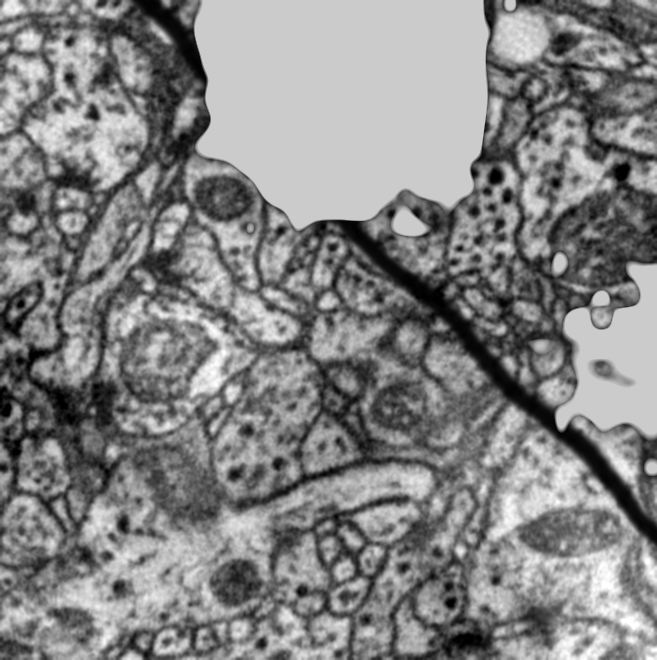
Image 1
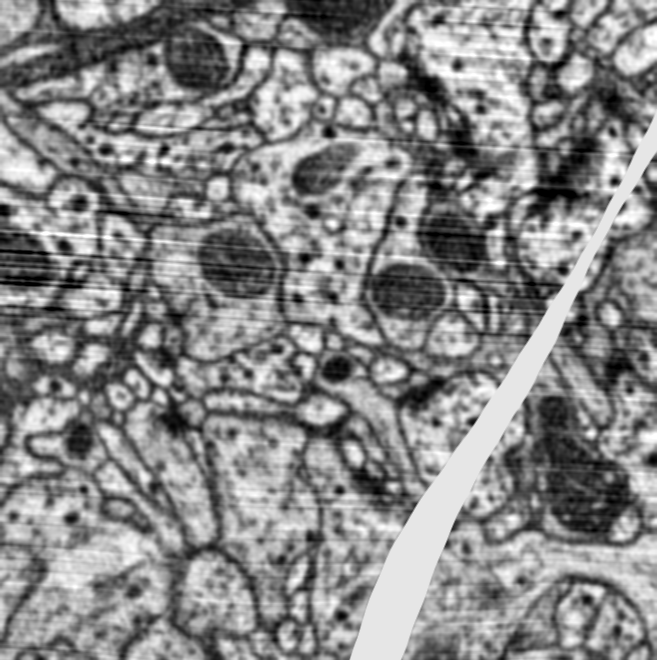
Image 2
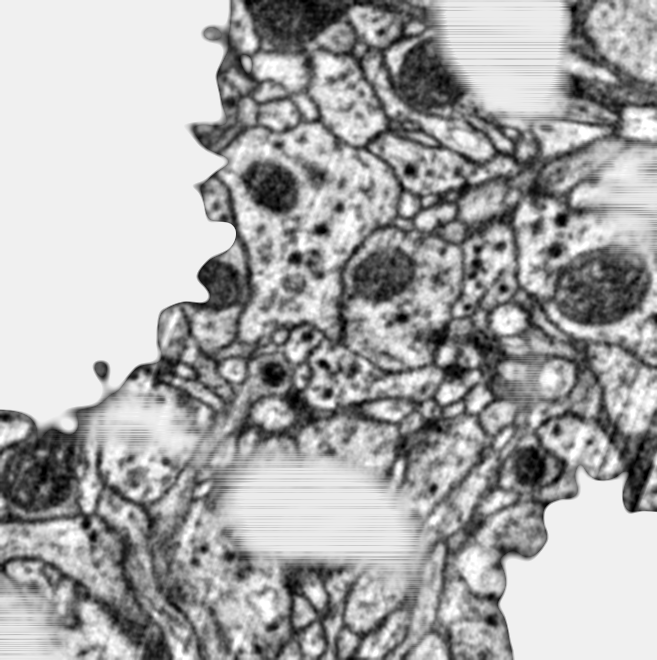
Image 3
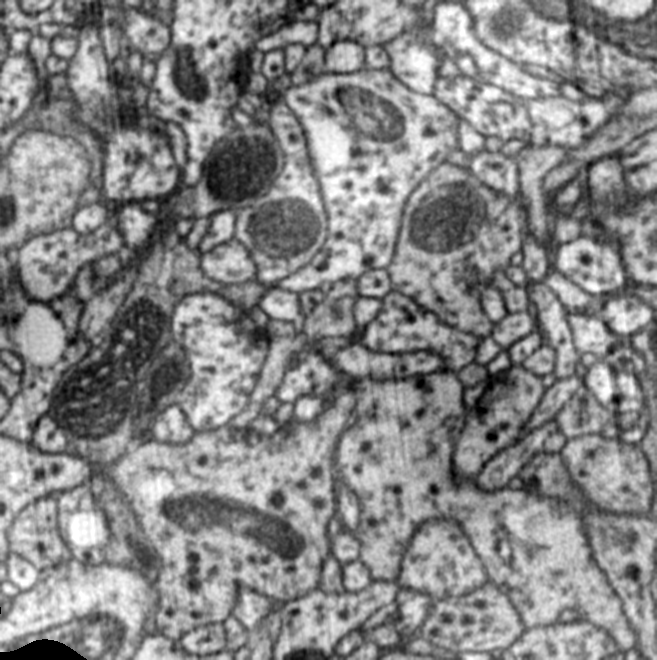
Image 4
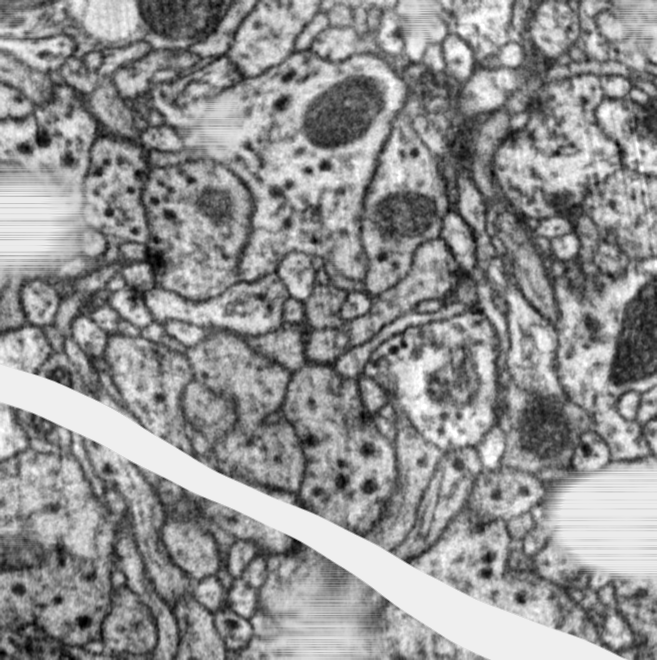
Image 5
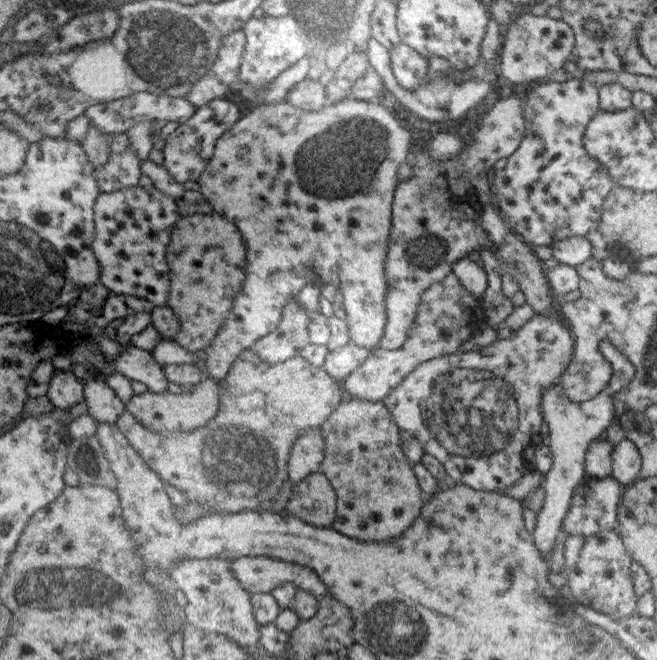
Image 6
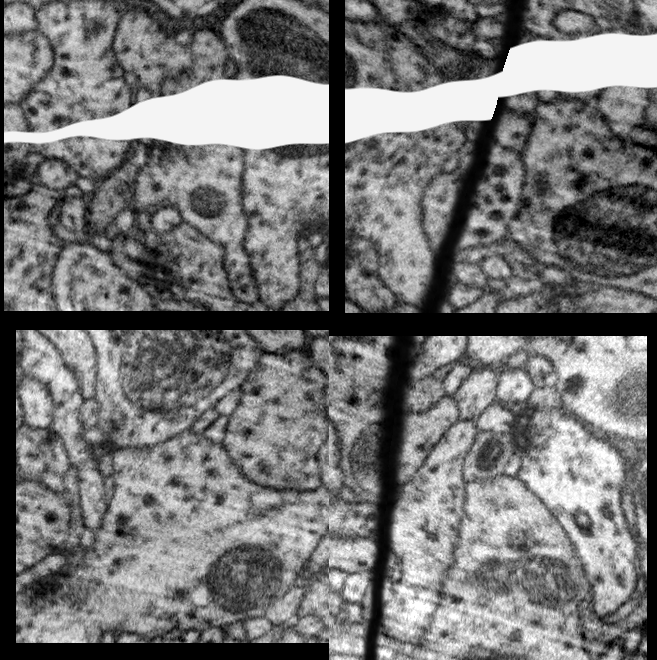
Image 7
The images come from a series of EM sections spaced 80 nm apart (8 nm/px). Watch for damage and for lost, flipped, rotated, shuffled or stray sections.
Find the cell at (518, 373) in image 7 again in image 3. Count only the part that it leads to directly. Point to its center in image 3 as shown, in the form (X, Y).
(553, 380)

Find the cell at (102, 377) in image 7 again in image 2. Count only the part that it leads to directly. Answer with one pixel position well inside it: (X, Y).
(446, 422)

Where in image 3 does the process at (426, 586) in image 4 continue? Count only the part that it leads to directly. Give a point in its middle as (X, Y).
(376, 593)

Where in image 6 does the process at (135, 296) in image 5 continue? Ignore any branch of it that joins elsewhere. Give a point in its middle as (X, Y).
(139, 366)

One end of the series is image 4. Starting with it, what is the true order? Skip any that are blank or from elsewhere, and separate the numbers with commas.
4, 2, 3, 5, 1, 6, 7

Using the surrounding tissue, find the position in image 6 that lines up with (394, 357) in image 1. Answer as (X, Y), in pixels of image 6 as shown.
(247, 412)

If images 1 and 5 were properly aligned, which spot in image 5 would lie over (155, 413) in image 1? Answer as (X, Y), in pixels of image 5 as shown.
(451, 429)

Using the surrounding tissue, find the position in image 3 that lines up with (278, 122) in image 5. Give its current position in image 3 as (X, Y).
(330, 191)

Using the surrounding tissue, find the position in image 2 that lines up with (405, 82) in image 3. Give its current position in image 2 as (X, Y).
(224, 70)

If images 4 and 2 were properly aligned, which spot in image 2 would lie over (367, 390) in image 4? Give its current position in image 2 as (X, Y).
(293, 440)

